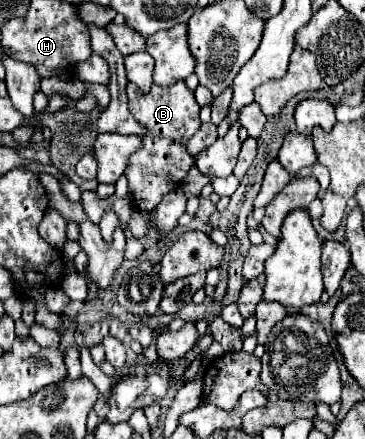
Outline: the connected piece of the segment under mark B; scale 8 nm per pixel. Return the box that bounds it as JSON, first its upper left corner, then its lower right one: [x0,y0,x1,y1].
[124,80,200,212]

